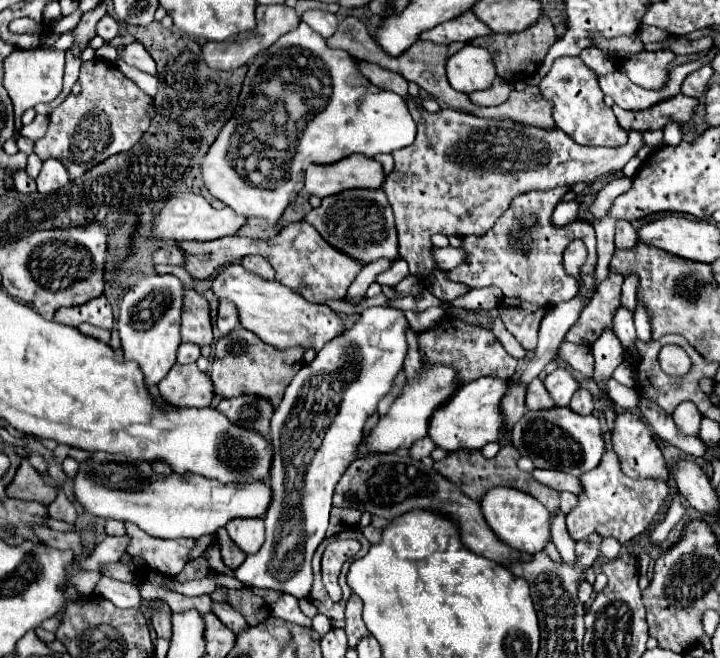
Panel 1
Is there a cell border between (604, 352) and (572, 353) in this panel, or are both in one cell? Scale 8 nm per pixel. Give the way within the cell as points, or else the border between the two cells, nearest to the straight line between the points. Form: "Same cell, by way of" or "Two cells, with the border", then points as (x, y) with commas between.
Two cells, with the border (591, 348), (591, 351), (595, 356), (596, 363), (596, 373), (594, 374), (594, 380)

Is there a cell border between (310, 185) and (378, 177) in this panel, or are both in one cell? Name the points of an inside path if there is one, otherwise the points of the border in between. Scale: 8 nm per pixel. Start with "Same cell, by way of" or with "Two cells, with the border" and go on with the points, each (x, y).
Same cell, by way of (348, 181)

